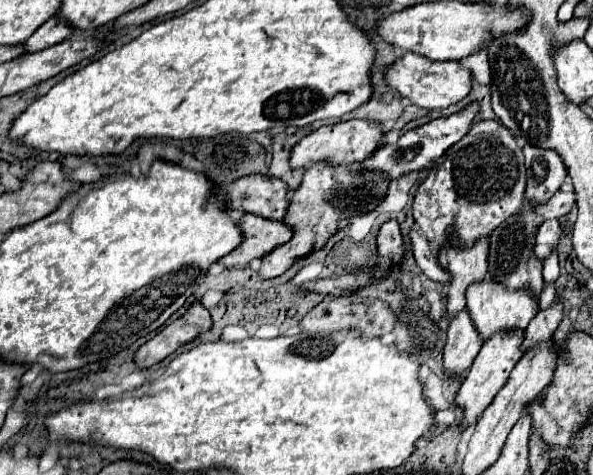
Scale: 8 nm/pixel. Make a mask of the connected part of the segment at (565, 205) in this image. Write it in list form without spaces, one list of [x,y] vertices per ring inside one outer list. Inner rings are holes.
[[[559,189],[549,203],[545,203],[545,207],[537,205],[537,213],[543,215],[545,219],[559,219],[563,215],[567,215],[571,209],[575,207],[575,195],[573,191],[565,191]]]

